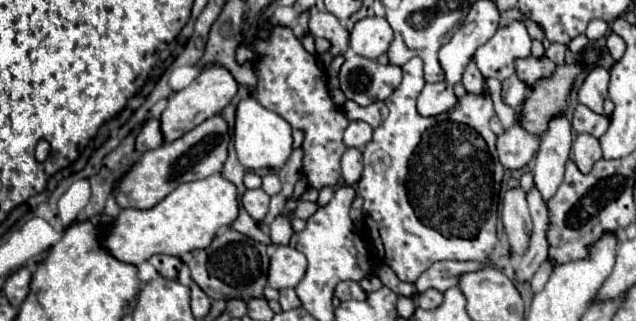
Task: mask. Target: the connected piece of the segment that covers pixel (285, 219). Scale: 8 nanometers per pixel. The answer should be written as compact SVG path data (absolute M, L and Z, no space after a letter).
M277 215L275 221L271 223L271 241L275 245L287 245L293 233L295 231L291 227L291 217L289 215Z

